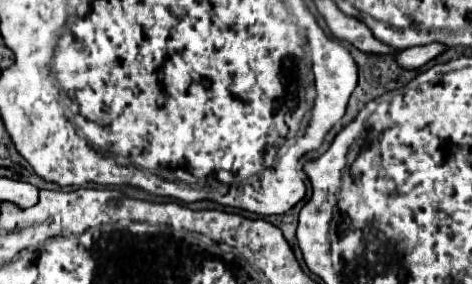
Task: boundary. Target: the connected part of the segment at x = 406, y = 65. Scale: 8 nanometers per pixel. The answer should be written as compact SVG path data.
M429 43L429 45L419 45L419 47L409 47L405 51L399 51L397 63L403 69L419 69L425 63L433 61L437 55L441 55L447 47L443 43Z

